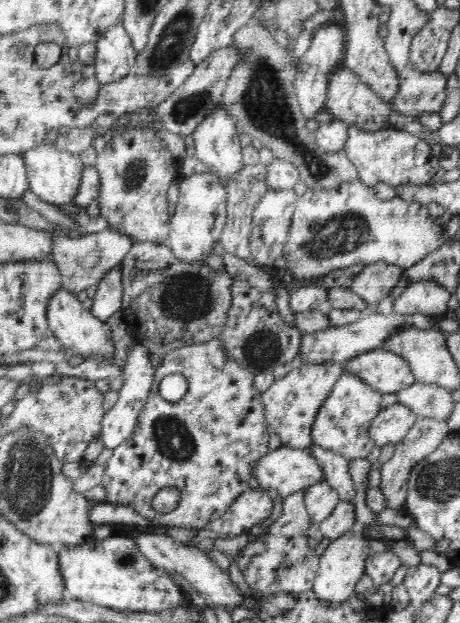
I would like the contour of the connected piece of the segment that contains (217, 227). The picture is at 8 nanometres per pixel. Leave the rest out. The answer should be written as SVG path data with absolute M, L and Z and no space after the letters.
M211 172L199 173L185 176L179 183L179 197L175 204L175 213L171 215L169 221L168 244L172 248L172 253L179 261L188 263L207 263L207 255L214 253L214 246L219 241L222 230L227 220L227 193L223 182Z

